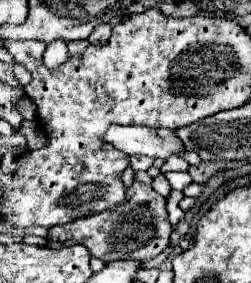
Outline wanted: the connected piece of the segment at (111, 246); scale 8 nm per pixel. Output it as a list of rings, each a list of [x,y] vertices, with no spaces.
[[[135,181],[127,189],[125,201],[119,203],[119,207],[113,207],[113,209],[107,209],[107,211],[101,211],[83,219],[75,219],[65,225],[57,225],[51,229],[49,239],[63,243],[63,239],[69,239],[69,233],[71,233],[71,239],[75,243],[85,245],[91,257],[97,257],[105,263],[117,261],[117,259],[145,261],[145,259],[157,257],[169,245],[171,231],[173,229],[167,219],[165,197],[155,193],[151,185]]]

